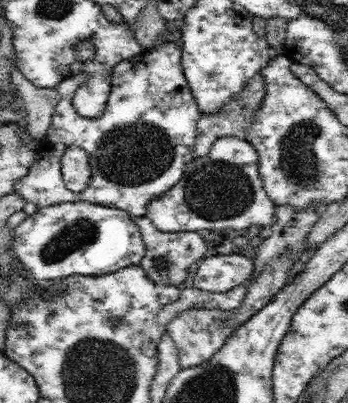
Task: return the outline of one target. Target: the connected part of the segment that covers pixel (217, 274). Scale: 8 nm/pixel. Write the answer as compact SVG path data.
M237 250L234 253L218 253L205 258L198 265L193 286L207 292L226 293L229 289L250 280L254 262Z

